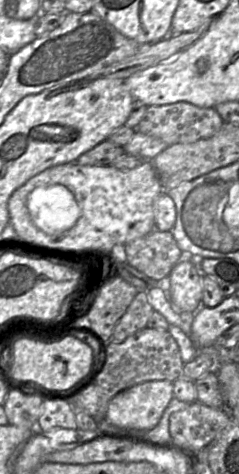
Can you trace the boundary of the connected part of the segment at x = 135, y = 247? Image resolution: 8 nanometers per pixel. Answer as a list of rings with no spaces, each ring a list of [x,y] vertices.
[[[157,229],[124,247],[127,263],[154,280],[169,276],[182,255],[172,232]]]

